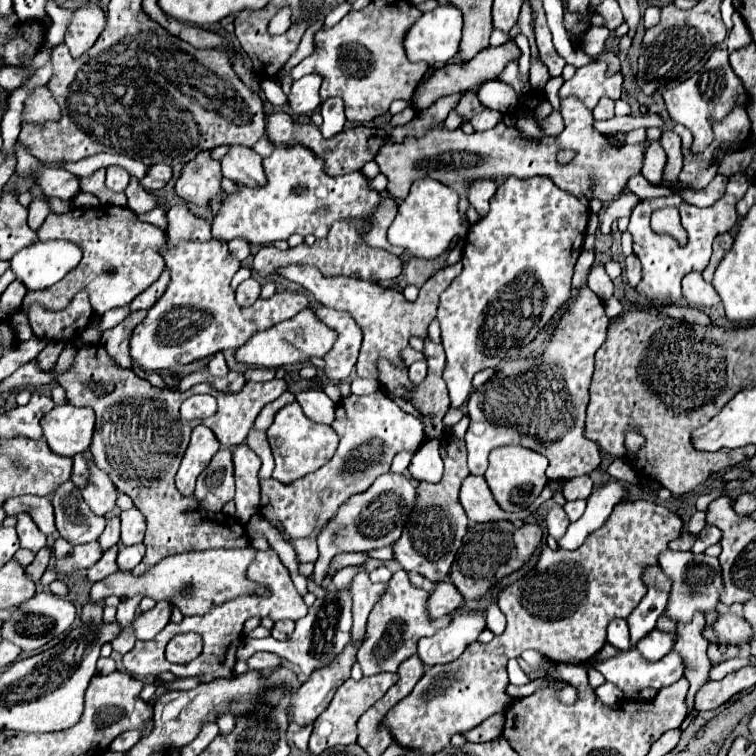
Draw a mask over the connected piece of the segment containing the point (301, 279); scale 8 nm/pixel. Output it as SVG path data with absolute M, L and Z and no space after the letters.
M461 263L447 265L447 267L439 269L433 277L429 277L427 283L419 291L417 301L413 301L413 303L407 301L403 297L403 293L397 289L381 287L377 283L361 281L361 279L353 279L353 277L321 277L321 273L315 267L307 267L307 265L291 265L285 269L279 269L279 273L285 279L303 285L325 307L345 311L355 319L355 323L363 331L363 343L361 343L359 361L357 361L357 377L379 381L379 369L377 369L379 359L387 359L395 367L405 369L401 351L405 347L409 347L409 337L427 337L429 325L435 319L437 299L449 287L449 283L461 273Z

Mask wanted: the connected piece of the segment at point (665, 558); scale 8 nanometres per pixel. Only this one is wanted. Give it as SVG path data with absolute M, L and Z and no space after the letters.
M665 551L663 555L659 555L659 563L663 573L671 579L671 593L669 593L669 601L667 601L667 609L665 615L669 619L673 619L675 623L689 623L695 615L695 611L699 613L709 613L715 611L721 603L719 595L723 591L723 575L721 575L721 563L717 557L709 557L705 553L675 553L675 551Z

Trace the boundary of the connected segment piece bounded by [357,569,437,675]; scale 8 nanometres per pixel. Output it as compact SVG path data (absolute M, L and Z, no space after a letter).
M399 569L391 577L391 581L387 583L387 591L379 597L379 601L375 603L375 607L369 615L367 639L363 641L363 645L357 651L357 659L361 663L363 675L381 673L381 671L393 671L395 673L397 667L405 659L415 655L417 641L421 637L429 637L437 631L433 627L433 619L427 611L427 599L429 599L429 591L411 585L407 571Z

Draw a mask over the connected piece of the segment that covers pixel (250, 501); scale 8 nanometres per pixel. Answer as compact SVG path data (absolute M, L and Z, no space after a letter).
M239 445L233 451L233 465L235 465L235 485L237 485L235 515L237 515L237 521L245 525L249 517L259 509L261 487L259 487L257 473L259 473L261 461L247 445Z

